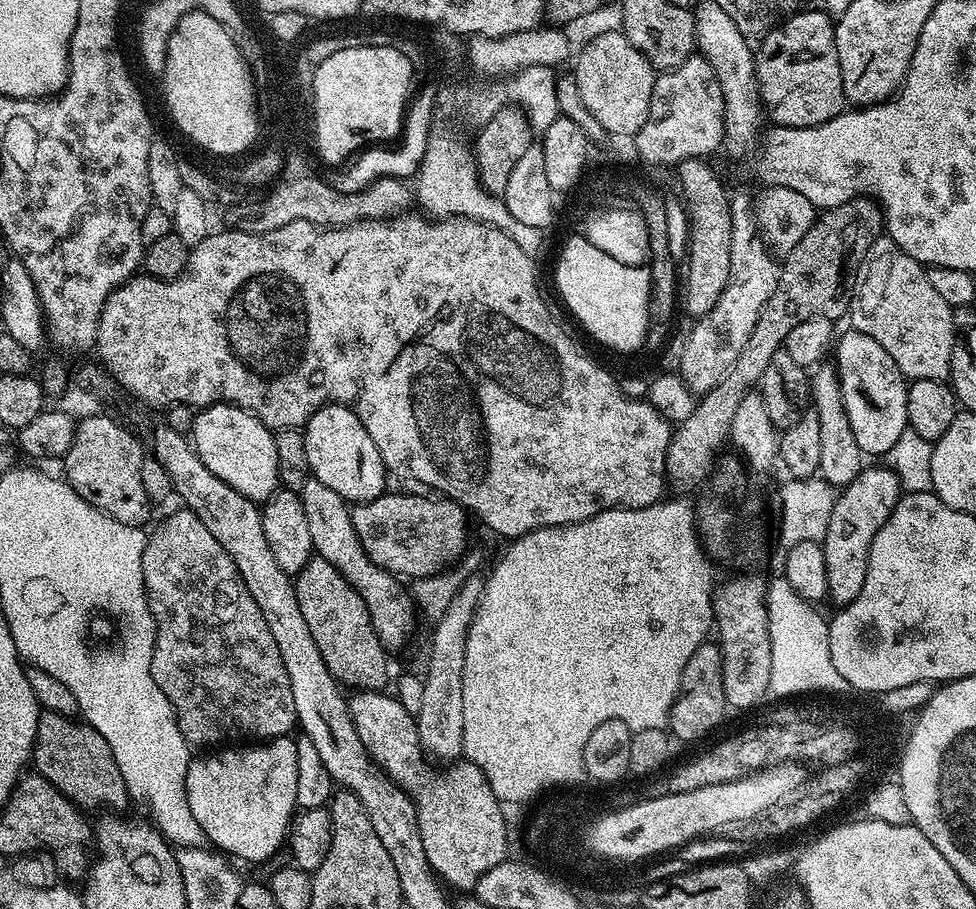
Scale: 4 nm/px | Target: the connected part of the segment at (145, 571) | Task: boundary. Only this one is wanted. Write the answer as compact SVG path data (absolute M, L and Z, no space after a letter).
M183 506L177 508L177 512L170 513L153 532L150 532L150 535L144 541L144 553L142 554L142 578L144 579L144 590L148 598L148 610L154 624L156 620L156 649L153 650L152 656L150 652L150 667L154 682L160 687L162 694L166 694L166 698L175 708L176 724L180 727L180 732L189 745L216 744L212 746L220 746L225 742L267 742L276 739L277 736L288 736L291 733L291 728L295 729L297 727L296 711L294 710L294 690L290 690L290 674L286 674L286 666L282 662L282 654L278 654L278 646L274 643L274 634L270 634L270 626L266 626L266 618L262 614L262 610L258 610L258 602L254 602L254 598L250 598L250 590L246 590L246 582L242 582L242 574L238 574L238 566L234 566L230 554L226 554L226 550L222 550L222 546L218 546L218 538L214 538L214 534L210 534L210 530L206 530L206 526L202 526L202 522L189 508Z

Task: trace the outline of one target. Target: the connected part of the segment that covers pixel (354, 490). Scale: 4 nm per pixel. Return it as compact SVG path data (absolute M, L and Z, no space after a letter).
M325 404L308 419L302 431L306 442L309 473L315 480L322 482L322 486L330 486L334 494L338 494L344 501L351 502L353 505L369 504L374 498L385 495L386 469L378 454L378 446L374 446L374 438L366 434L366 426L362 426L362 422L349 405Z

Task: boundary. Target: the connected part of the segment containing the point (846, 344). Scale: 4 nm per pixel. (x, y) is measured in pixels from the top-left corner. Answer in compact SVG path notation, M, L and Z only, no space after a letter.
M855 330L839 333L838 339L834 344L834 367L836 374L840 378L840 389L842 390L842 402L846 410L846 418L850 418L850 430L854 434L854 442L858 442L861 453L865 457L883 457L891 450L894 442L901 437L902 432L908 427L908 415L906 414L906 402L908 401L909 381L898 370L894 358L874 342L866 334Z

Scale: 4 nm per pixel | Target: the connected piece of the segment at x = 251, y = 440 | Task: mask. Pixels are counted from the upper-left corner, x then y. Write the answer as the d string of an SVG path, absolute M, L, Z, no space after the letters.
M210 404L207 408L196 412L196 421L190 433L190 443L196 449L198 458L210 470L210 474L218 474L226 486L238 490L246 498L263 502L281 487L278 474L278 450L274 450L276 437L273 429L261 422L256 416L251 416L246 410L234 407L233 404Z

